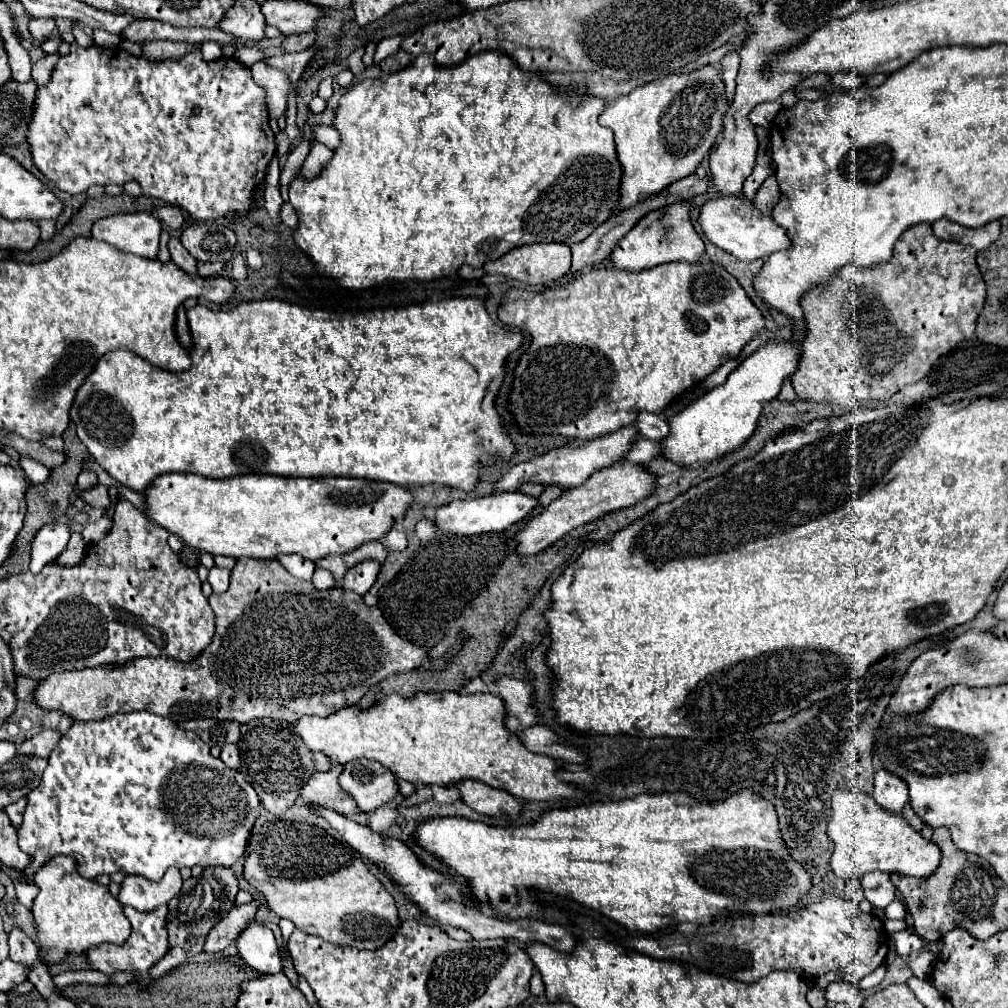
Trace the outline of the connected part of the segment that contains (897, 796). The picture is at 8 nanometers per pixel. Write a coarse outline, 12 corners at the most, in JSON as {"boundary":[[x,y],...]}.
{"boundary":[[886,769],[874,775],[872,797],[882,809],[900,815],[908,789]]}

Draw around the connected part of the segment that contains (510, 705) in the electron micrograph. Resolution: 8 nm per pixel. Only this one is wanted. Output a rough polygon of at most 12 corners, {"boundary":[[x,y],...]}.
{"boundary":[[500,675],[506,729],[516,733],[538,723],[528,683]]}

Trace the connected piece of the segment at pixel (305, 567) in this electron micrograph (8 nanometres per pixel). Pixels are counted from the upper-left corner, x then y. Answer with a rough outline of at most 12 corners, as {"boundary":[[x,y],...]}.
{"boundary":[[282,555],[278,561],[302,581],[314,575],[314,561],[302,555]]}

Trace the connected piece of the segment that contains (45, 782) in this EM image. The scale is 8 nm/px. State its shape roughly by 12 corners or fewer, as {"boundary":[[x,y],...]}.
{"boundary":[[150,711],[74,721],[14,881],[234,865],[260,799]]}

